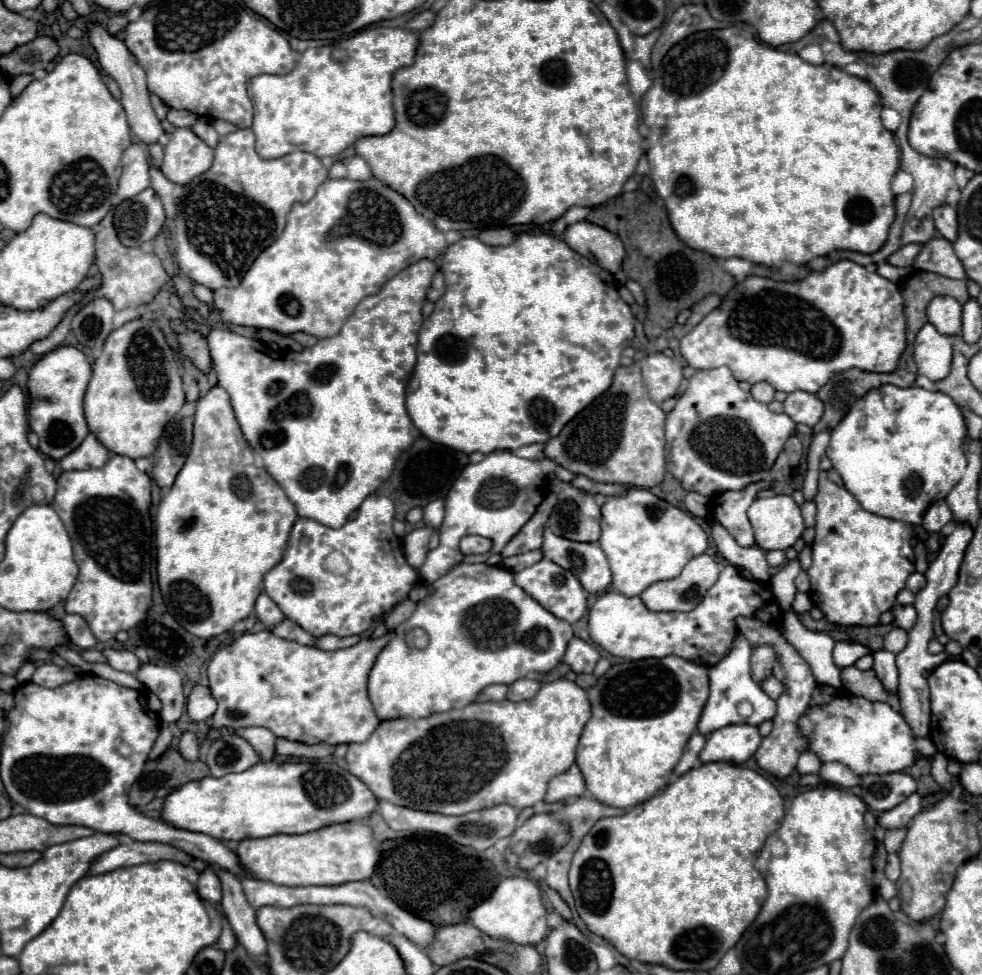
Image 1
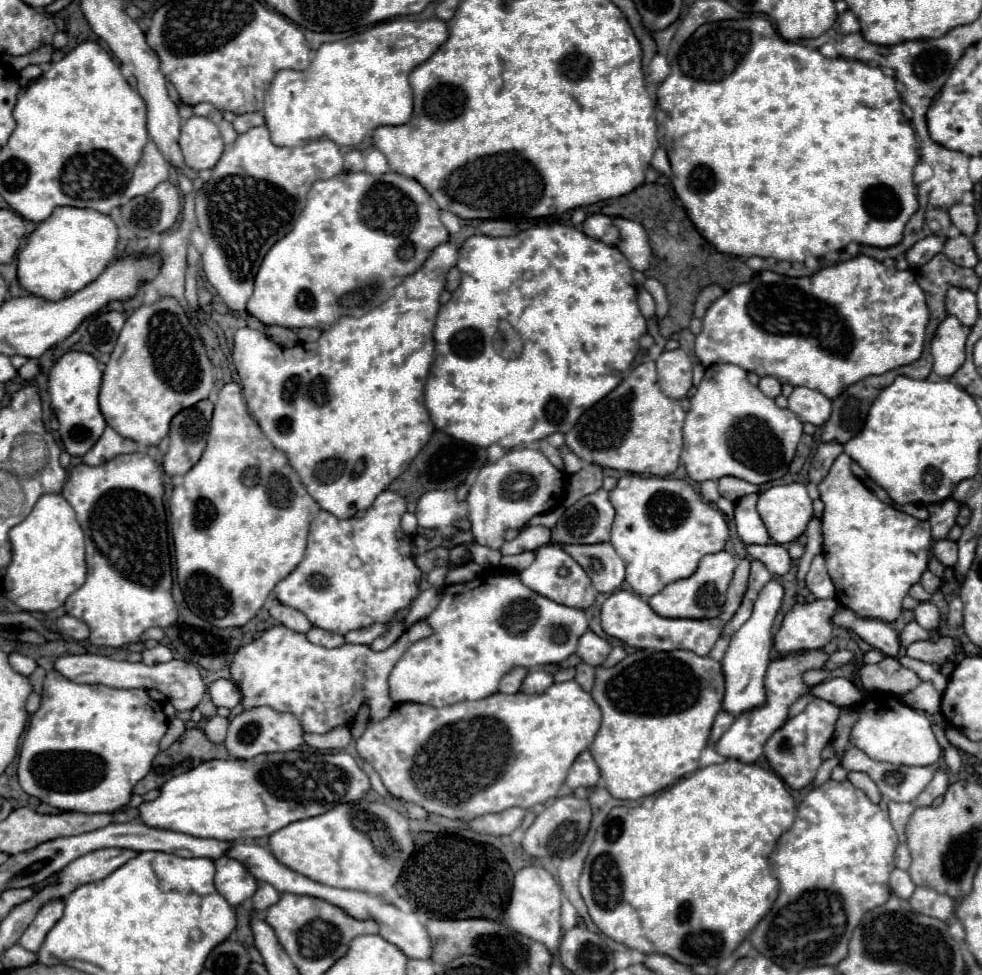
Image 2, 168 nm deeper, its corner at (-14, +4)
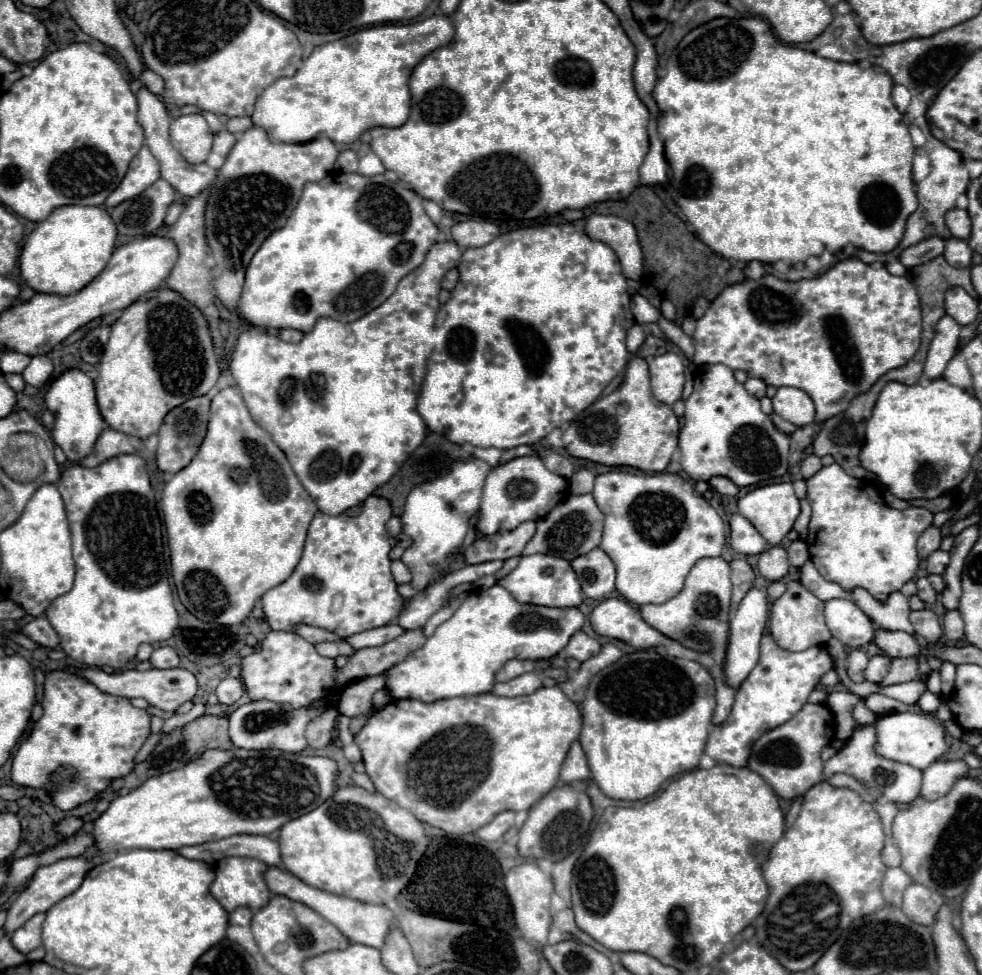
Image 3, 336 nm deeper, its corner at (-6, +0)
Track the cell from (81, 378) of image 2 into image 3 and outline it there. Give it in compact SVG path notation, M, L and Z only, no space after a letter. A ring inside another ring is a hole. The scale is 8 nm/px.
M80 370L64 372L50 384L46 392L46 406L54 414L54 430L52 430L54 442L64 450L70 462L80 462L84 456L92 452L100 432L108 426L98 410L92 378L88 378Z

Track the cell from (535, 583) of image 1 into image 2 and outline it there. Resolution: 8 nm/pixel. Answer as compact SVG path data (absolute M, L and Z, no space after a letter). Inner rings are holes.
M550 544L548 548L542 546L538 552L536 552L536 560L532 562L532 566L528 566L526 570L520 572L520 580L532 588L534 592L558 602L558 604L564 604L564 606L570 606L570 608L578 608L578 610L586 610L594 604L596 600L596 590L588 578L588 574L580 568L580 564L576 564L562 548Z

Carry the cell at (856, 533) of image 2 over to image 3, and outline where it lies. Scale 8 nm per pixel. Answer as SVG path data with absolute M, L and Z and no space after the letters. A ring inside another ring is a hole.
M830 464L806 480L812 520L808 526L810 560L818 572L842 588L862 586L876 600L888 592L900 590L918 570L916 540L932 524L932 512L926 508L896 510L890 508L874 484L848 476L840 464Z

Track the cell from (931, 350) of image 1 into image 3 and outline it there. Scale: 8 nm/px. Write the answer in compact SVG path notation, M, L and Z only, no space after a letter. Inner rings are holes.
M944 316L936 324L936 334L930 344L926 364L924 364L924 376L928 376L932 380L932 378L940 378L944 374L946 364L950 362L950 358L958 349L961 330L962 326L950 316Z

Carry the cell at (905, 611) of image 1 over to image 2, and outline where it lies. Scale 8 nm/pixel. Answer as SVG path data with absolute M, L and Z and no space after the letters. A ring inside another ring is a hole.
M932 602L918 604L914 608L914 618L926 630L934 630L940 624L940 612L938 612L938 608Z

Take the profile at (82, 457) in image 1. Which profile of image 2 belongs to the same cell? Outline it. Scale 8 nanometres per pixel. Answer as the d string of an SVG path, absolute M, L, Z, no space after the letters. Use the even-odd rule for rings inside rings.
M106 428L104 434L100 436L100 440L82 456L82 462L88 466L96 466L96 464L112 460L120 454L128 454L128 452L136 452L136 450L138 450L136 442L122 438L112 428Z

